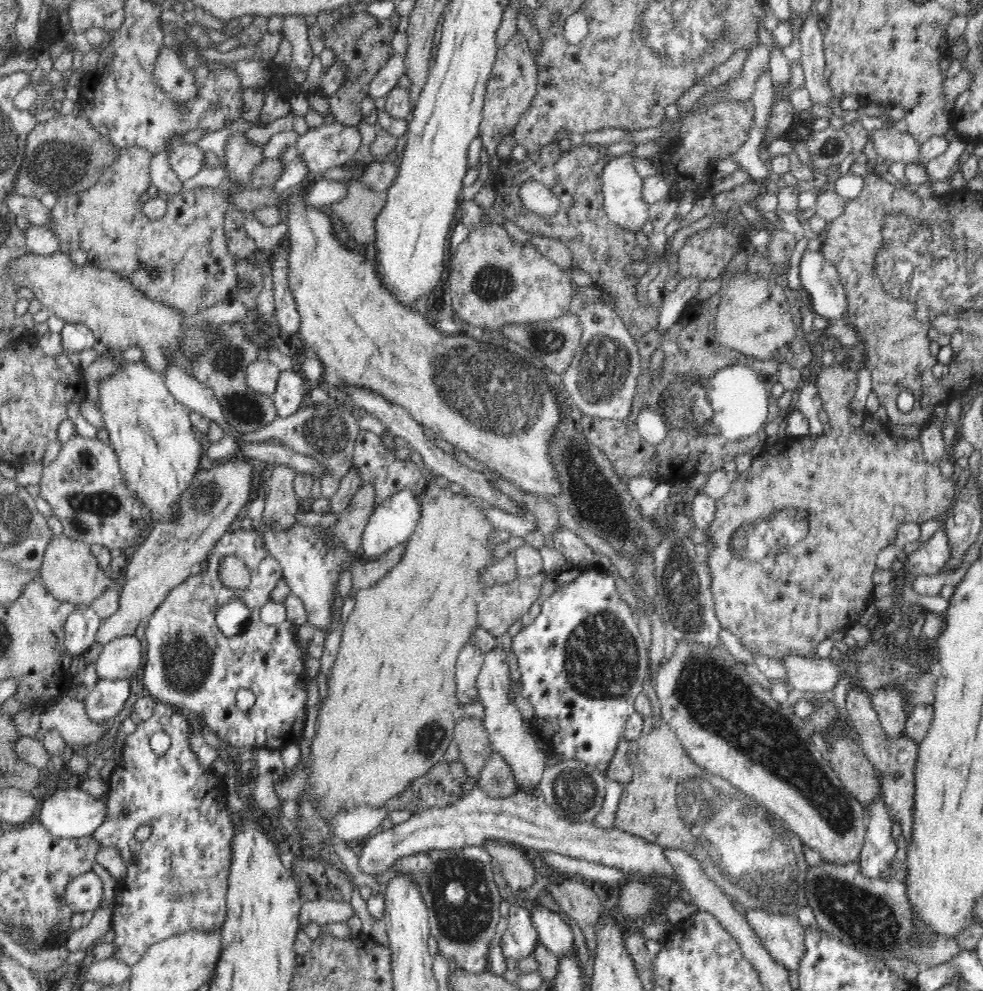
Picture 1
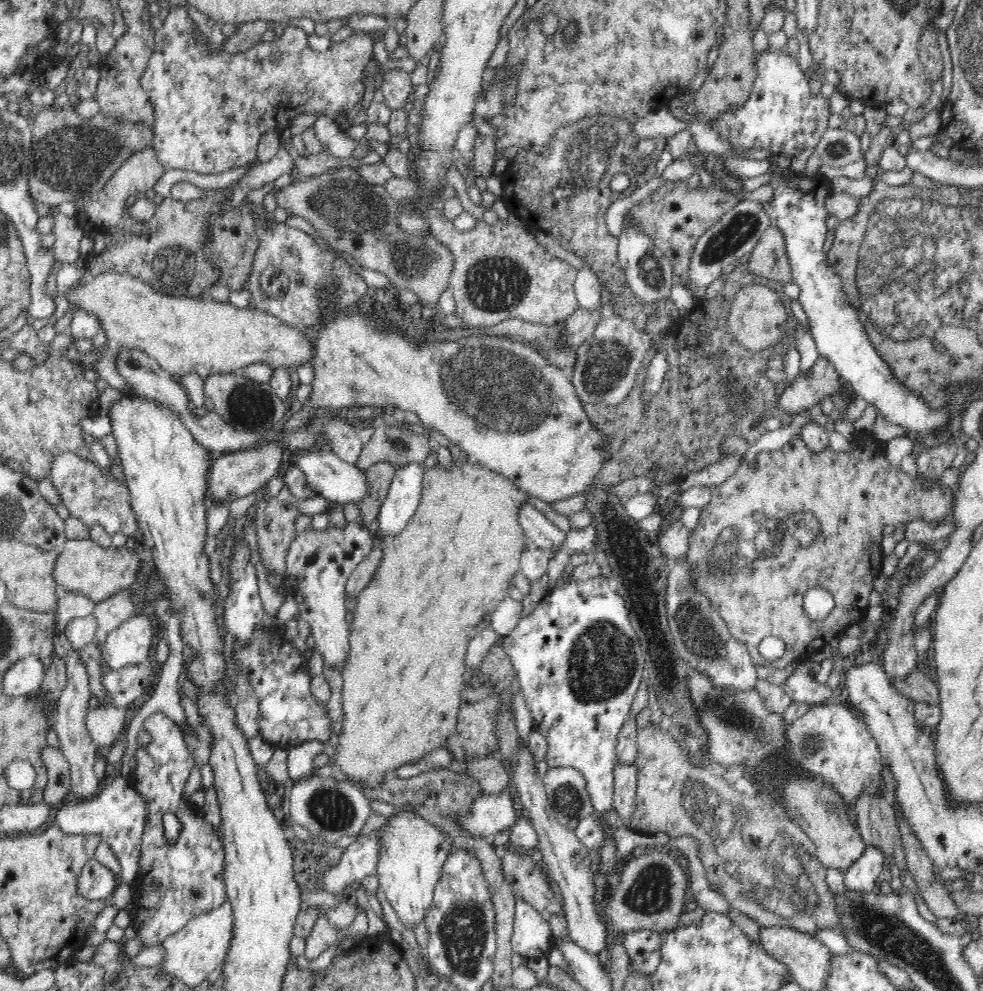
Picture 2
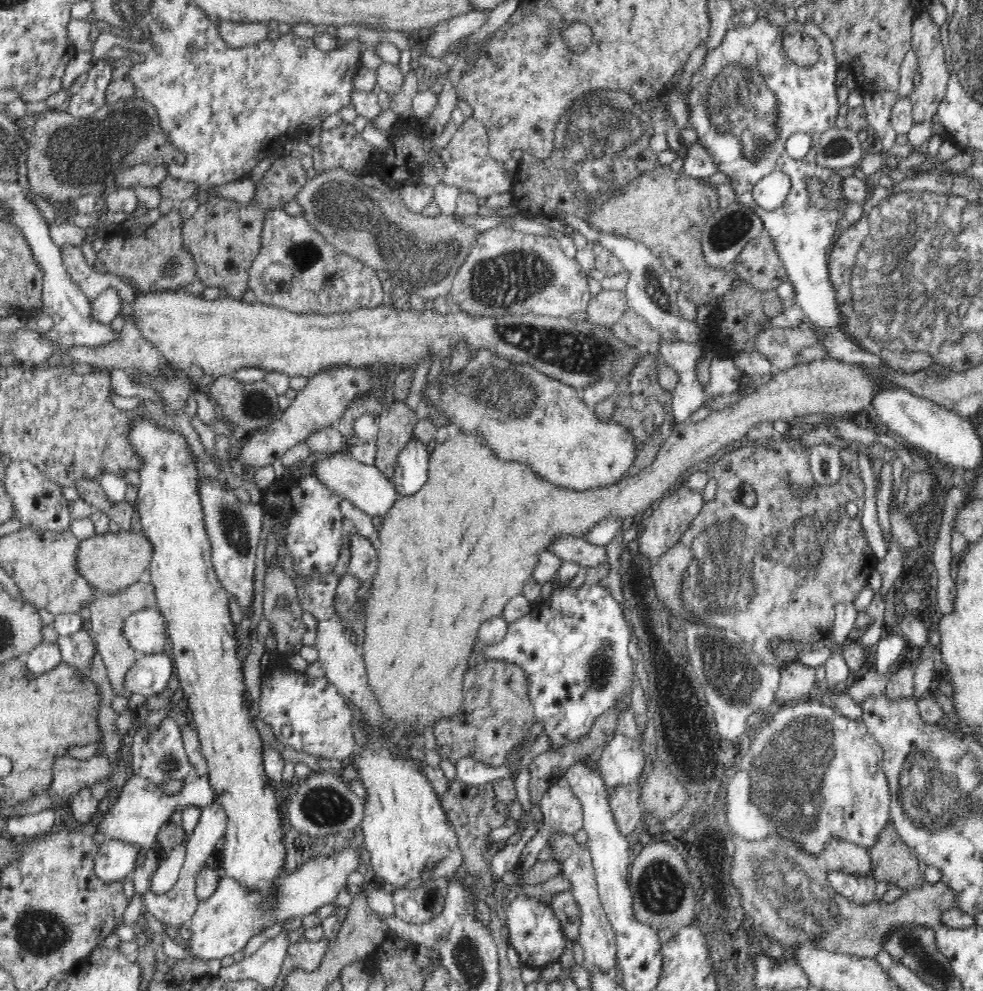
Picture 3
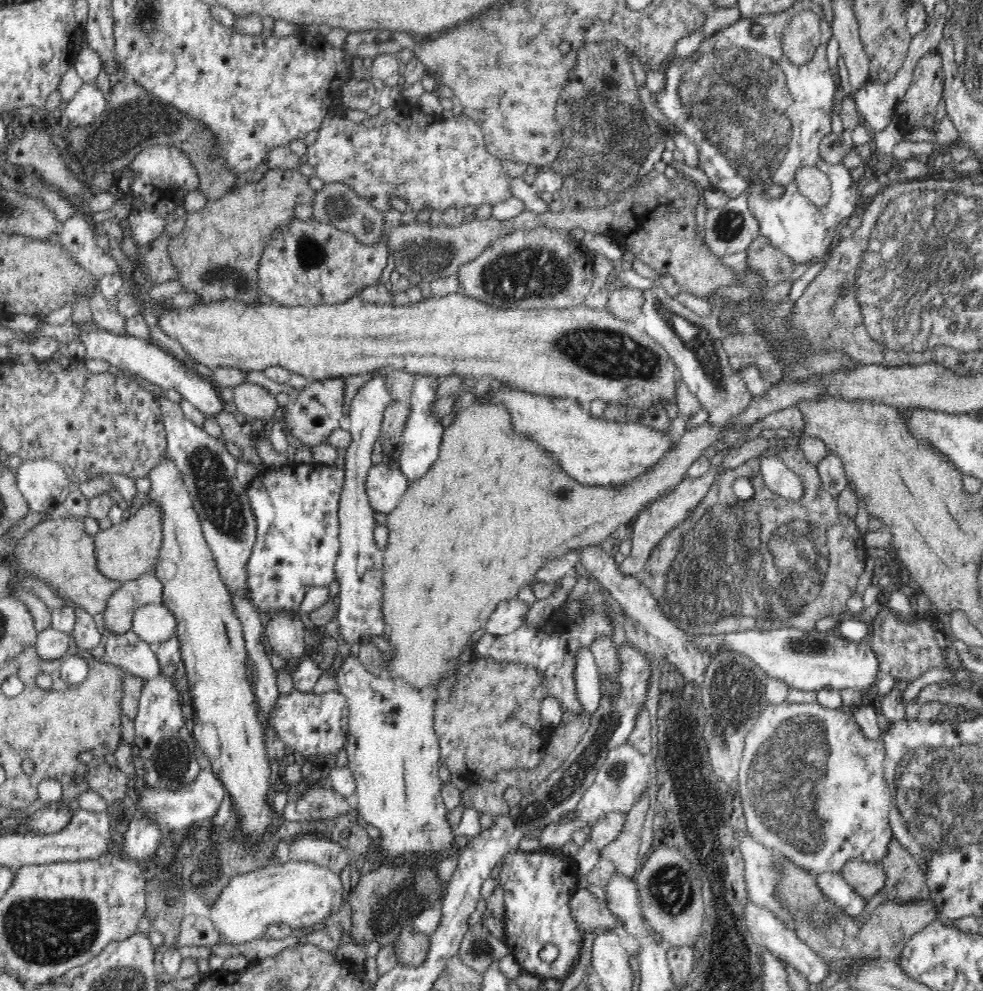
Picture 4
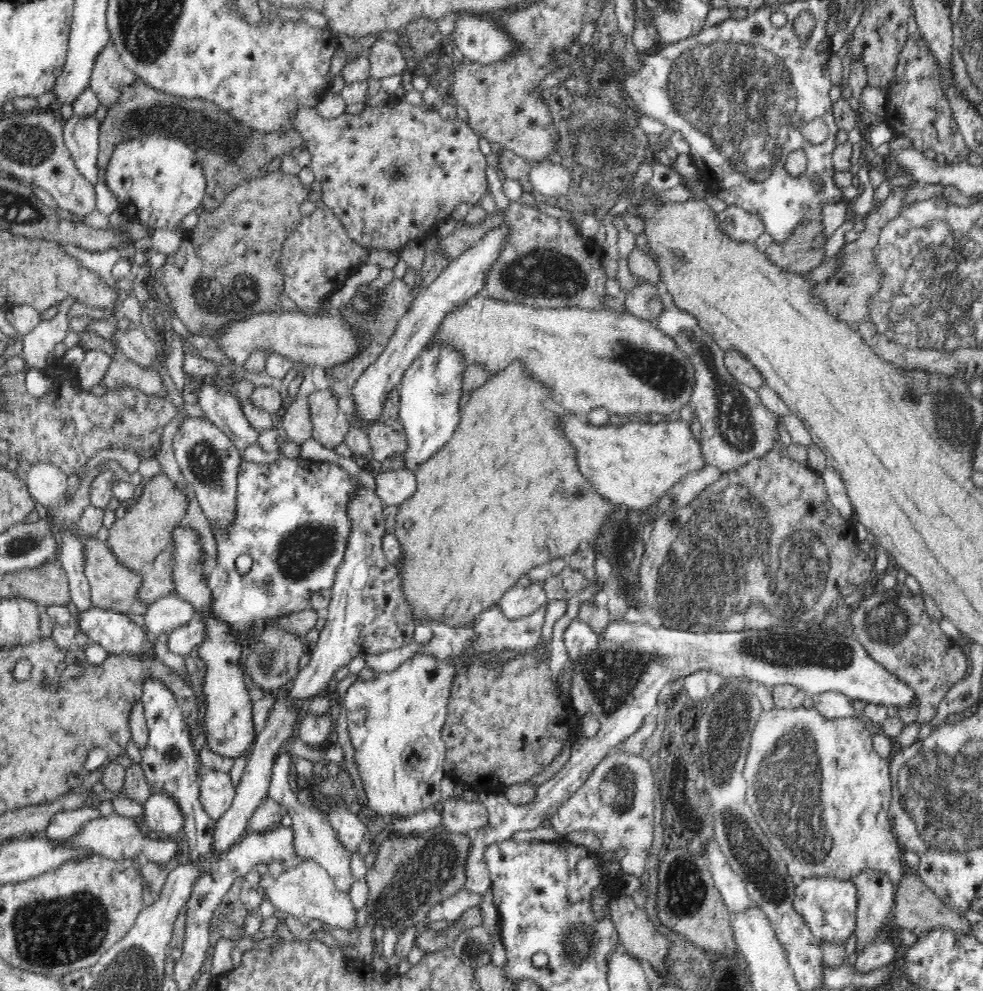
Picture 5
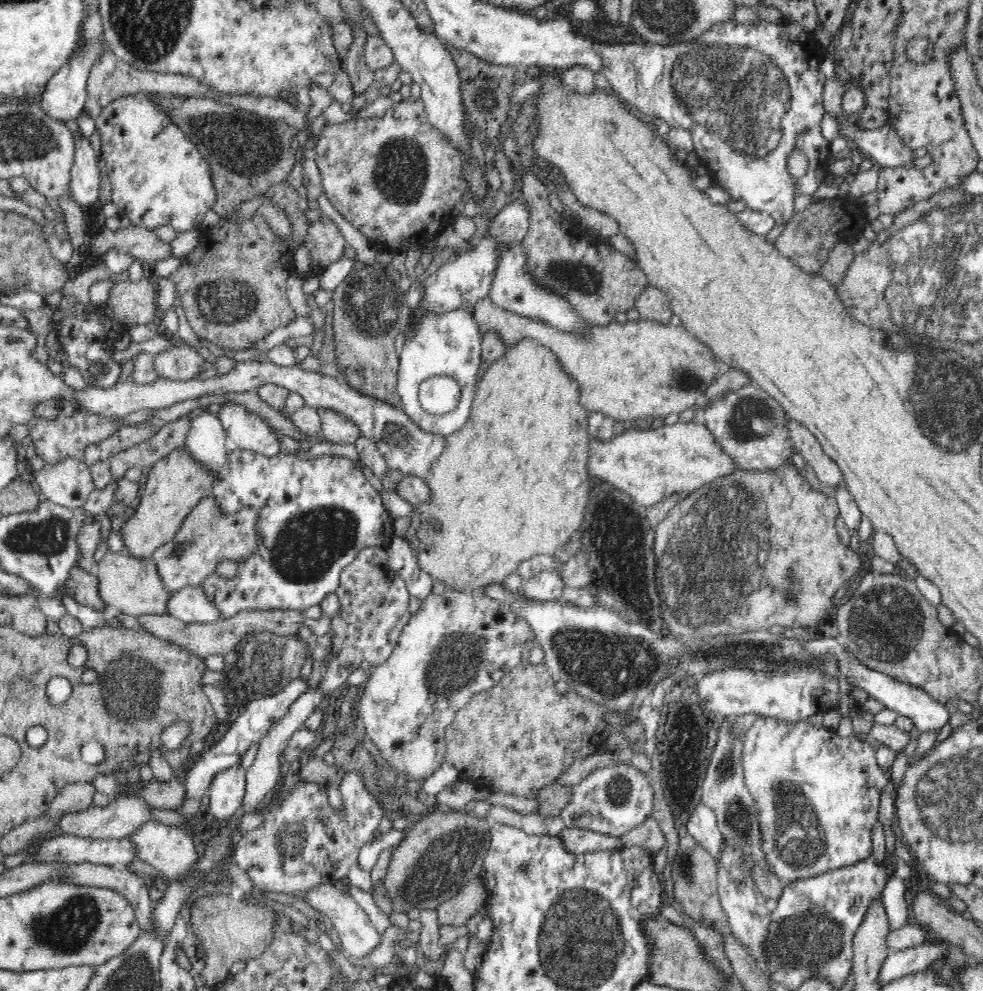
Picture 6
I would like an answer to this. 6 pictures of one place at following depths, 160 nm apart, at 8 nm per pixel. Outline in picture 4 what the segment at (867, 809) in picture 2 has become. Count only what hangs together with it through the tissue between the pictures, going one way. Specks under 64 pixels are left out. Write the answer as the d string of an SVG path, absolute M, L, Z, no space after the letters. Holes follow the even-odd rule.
M896 839L890 841L887 855L880 864L886 876L883 889L886 900L898 903L928 901L934 907L924 873L917 861Z

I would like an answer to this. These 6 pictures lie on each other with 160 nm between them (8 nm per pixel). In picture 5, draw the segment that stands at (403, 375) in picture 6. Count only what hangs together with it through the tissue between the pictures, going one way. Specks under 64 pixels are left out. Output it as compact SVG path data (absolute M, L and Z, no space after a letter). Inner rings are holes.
M433 343L418 353L405 369L398 386L399 419L408 440L408 464L404 464L404 468L415 472L422 462L426 462L452 438L459 426L459 402L466 366L466 355L462 349L448 343Z

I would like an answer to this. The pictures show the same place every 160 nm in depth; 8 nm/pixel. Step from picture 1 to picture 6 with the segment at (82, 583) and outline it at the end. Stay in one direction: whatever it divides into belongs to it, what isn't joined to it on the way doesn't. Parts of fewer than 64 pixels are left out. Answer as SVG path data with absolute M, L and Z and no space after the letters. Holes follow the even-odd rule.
M186 447L173 449L161 457L156 464L150 466L140 502L134 514L121 528L126 552L136 557L150 557L158 545L172 540L181 521L192 512L192 508L204 497L213 494L216 482L218 475L210 467L200 463L199 459L192 457Z

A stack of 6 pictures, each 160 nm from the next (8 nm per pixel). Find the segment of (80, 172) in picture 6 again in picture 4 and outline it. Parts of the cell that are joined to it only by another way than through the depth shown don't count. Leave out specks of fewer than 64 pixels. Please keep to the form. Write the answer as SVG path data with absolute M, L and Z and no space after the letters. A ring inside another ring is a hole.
M95 81L83 82L74 97L66 104L66 116L74 128L84 128L94 124L106 108L104 94L98 89Z

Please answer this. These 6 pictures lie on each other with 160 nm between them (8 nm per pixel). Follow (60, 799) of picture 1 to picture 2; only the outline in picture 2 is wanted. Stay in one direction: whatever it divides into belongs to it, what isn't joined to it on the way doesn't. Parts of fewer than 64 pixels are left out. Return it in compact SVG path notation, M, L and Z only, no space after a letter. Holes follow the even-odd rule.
M114 777L98 794L86 799L68 797L58 804L55 824L68 834L100 835L121 866L121 880L132 886L140 870L141 840L147 821L147 800L124 778Z

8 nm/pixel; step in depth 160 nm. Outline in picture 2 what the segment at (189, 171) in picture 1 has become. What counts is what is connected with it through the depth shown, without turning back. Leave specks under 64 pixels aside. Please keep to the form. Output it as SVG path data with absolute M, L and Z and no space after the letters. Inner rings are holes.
M171 4L168 11L159 28L166 32L166 52L154 50L140 78L154 107L153 149L165 171L178 169L211 175L243 167L256 160L258 144L266 132L275 131L280 134L290 129L292 121L304 113L338 118L362 99L365 89L362 82L364 68L373 58L372 46L375 42L370 32L354 33L345 41L321 49L310 47L301 27L284 26L282 34L272 42L256 44L246 52L231 54L223 51L212 54L208 53L202 38L196 41L191 35L196 25L184 7Z

